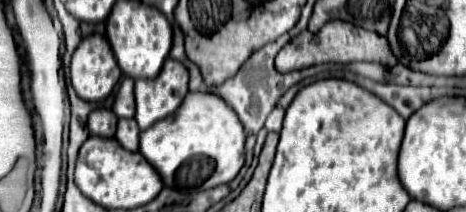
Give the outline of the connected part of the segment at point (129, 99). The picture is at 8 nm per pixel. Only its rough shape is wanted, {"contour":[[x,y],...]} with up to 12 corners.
{"contour":[[124,77],[114,101],[118,117],[134,117],[134,79]]}

